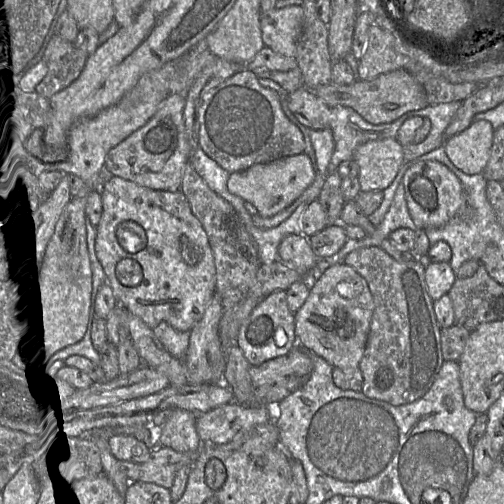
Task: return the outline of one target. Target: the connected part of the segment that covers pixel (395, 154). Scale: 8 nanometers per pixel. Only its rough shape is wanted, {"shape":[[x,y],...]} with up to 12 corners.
{"shape":[[396,138],[358,146],[362,191],[384,191],[403,164]]}

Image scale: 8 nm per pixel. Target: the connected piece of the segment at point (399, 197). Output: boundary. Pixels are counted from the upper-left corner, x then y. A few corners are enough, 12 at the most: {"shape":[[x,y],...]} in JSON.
{"shape":[[403,182],[375,232],[349,238],[333,259],[343,262],[352,250],[379,246],[401,227],[421,229],[410,215]]}

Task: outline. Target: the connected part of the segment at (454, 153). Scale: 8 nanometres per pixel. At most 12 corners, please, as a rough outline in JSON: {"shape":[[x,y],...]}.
{"shape":[[473,121],[445,141],[447,156],[466,174],[482,173],[494,131]]}

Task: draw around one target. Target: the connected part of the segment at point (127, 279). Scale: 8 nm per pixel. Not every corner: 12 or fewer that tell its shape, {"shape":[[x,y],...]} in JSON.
{"shape":[[105,178],[95,253],[118,306],[190,331],[215,294],[180,190]]}

